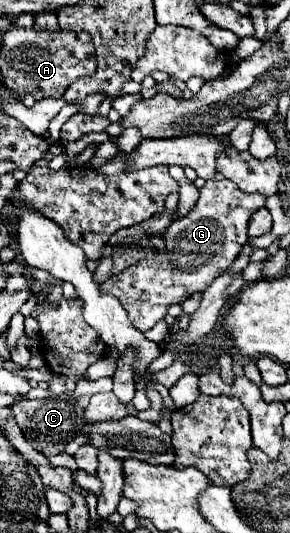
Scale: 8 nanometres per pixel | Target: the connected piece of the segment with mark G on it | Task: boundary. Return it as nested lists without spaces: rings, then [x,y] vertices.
[[[208,180],[200,190],[200,198],[192,212],[172,222],[168,228],[164,238],[166,252],[154,252],[120,276],[108,278],[102,284],[102,290],[120,300],[140,332],[148,332],[166,316],[168,306],[184,302],[194,292],[202,292],[214,278],[230,268],[242,246],[248,242],[248,222],[254,212],[256,204],[250,204],[250,194],[240,192],[234,182]]]

